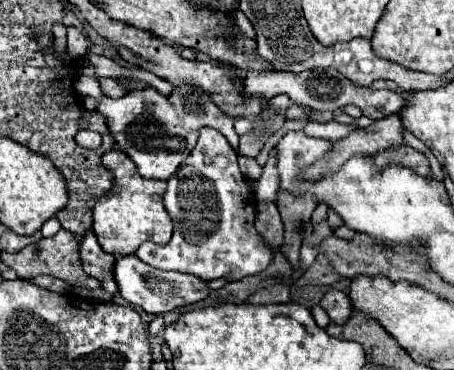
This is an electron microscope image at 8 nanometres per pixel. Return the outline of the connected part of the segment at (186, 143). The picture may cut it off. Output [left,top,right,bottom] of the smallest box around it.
[75,76,239,180]

